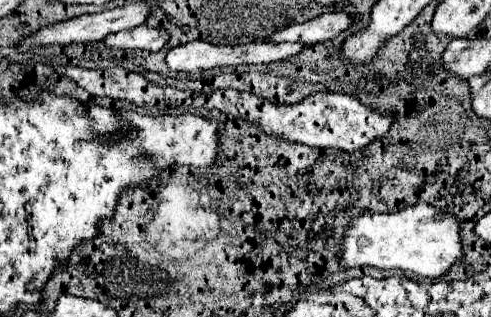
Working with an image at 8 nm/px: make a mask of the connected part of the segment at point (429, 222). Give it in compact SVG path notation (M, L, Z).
M417 203L397 213L363 213L349 221L339 251L339 265L347 271L353 267L401 269L421 277L439 277L461 259L457 219L439 209Z

